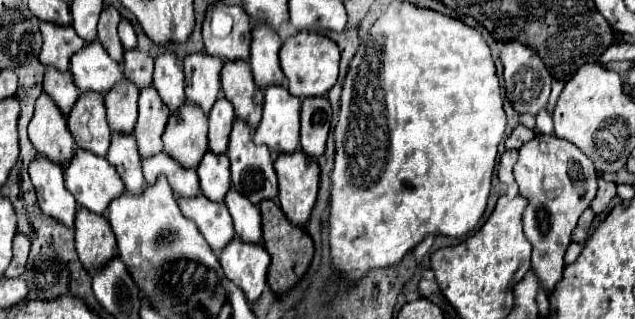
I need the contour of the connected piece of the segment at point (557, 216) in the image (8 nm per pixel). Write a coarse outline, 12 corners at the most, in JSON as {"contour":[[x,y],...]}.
{"contour":[[554,134],[520,148],[524,234],[546,292],[598,190],[590,158]]}

